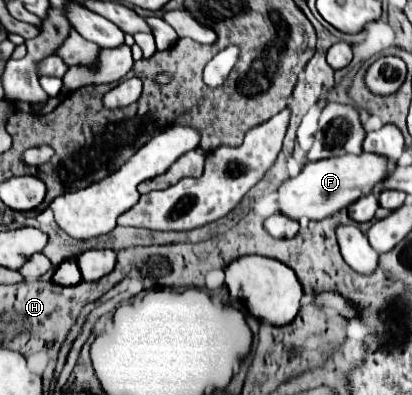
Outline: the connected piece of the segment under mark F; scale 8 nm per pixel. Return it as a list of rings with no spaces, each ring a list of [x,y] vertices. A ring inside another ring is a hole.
[[[360,153],[360,155],[342,155],[332,159],[322,159],[316,163],[308,163],[302,173],[294,179],[288,179],[278,191],[280,211],[288,217],[302,219],[326,219],[340,209],[346,209],[356,199],[370,195],[374,185],[382,185],[382,177],[394,169],[394,163],[388,157],[376,153]]]

